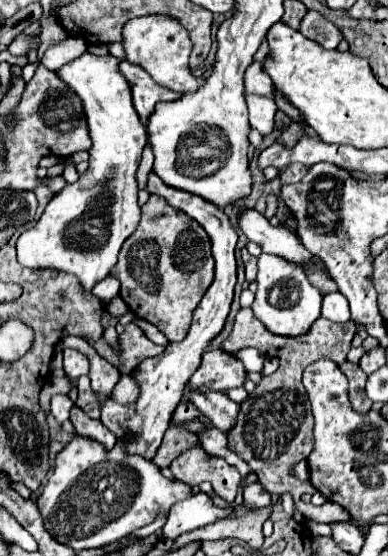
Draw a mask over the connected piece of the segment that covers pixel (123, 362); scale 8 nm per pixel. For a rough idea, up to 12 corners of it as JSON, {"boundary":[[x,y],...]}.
{"boundary":[[137,324],[119,336],[121,358],[101,338],[93,346],[129,374],[145,358],[163,352]]}

